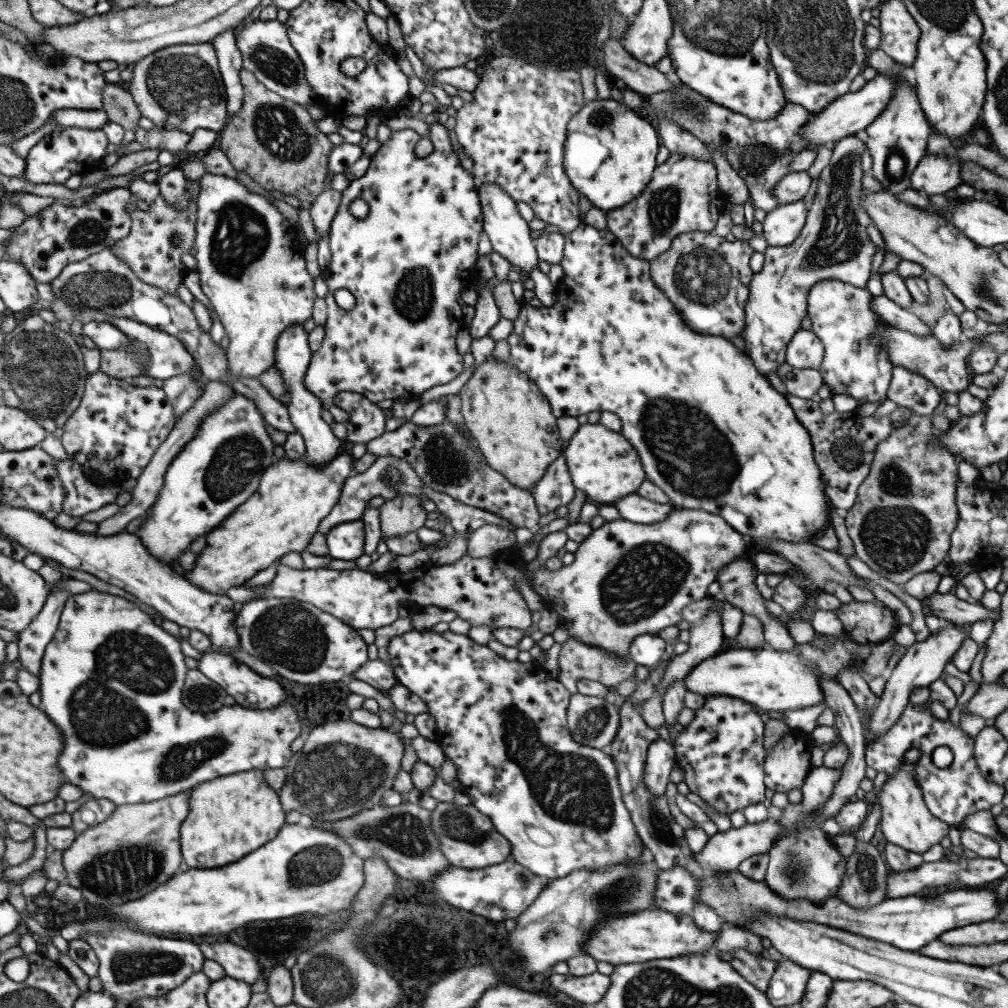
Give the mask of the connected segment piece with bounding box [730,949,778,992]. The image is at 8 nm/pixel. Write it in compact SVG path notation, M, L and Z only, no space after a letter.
M736 949L730 953L732 954L730 964L740 973L740 976L762 992L766 992L770 979L778 968L778 961L764 958L762 953L752 954L746 949Z

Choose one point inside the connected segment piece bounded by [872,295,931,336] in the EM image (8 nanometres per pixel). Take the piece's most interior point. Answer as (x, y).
(897, 316)

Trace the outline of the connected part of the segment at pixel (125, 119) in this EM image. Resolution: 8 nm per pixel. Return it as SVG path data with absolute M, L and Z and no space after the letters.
M108 83L104 87L102 106L110 121L134 133L139 129L138 120L141 112L129 91Z

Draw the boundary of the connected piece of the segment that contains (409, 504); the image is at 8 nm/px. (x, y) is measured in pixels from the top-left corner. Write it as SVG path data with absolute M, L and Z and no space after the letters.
M400 494L384 501L380 507L380 529L382 537L406 535L420 530L430 513L422 505L418 495Z

